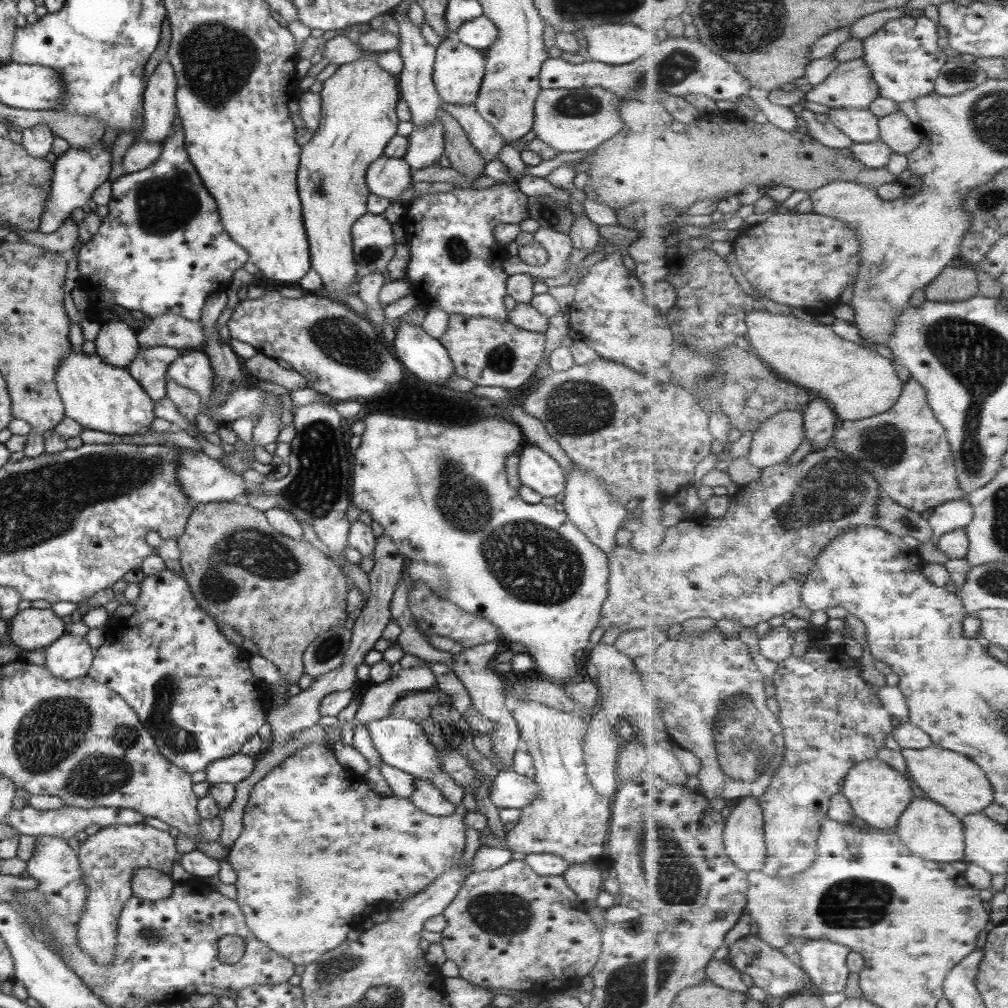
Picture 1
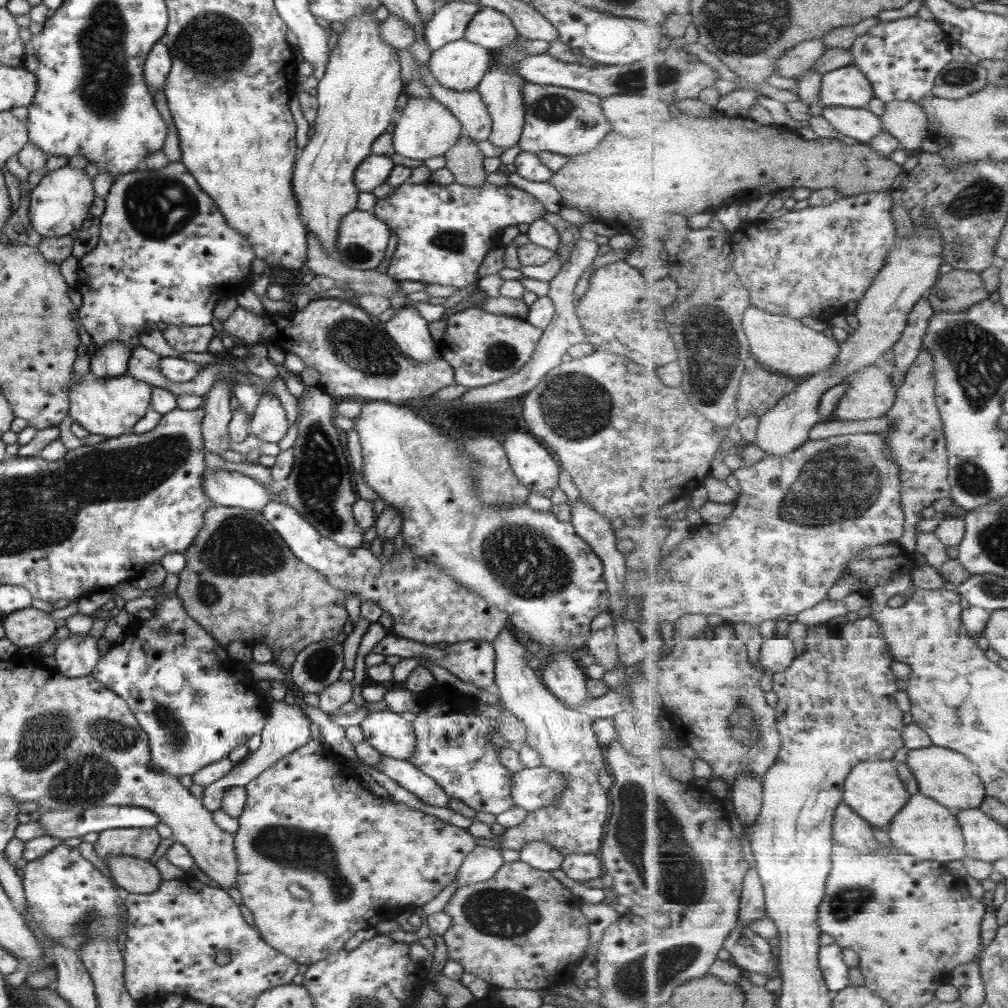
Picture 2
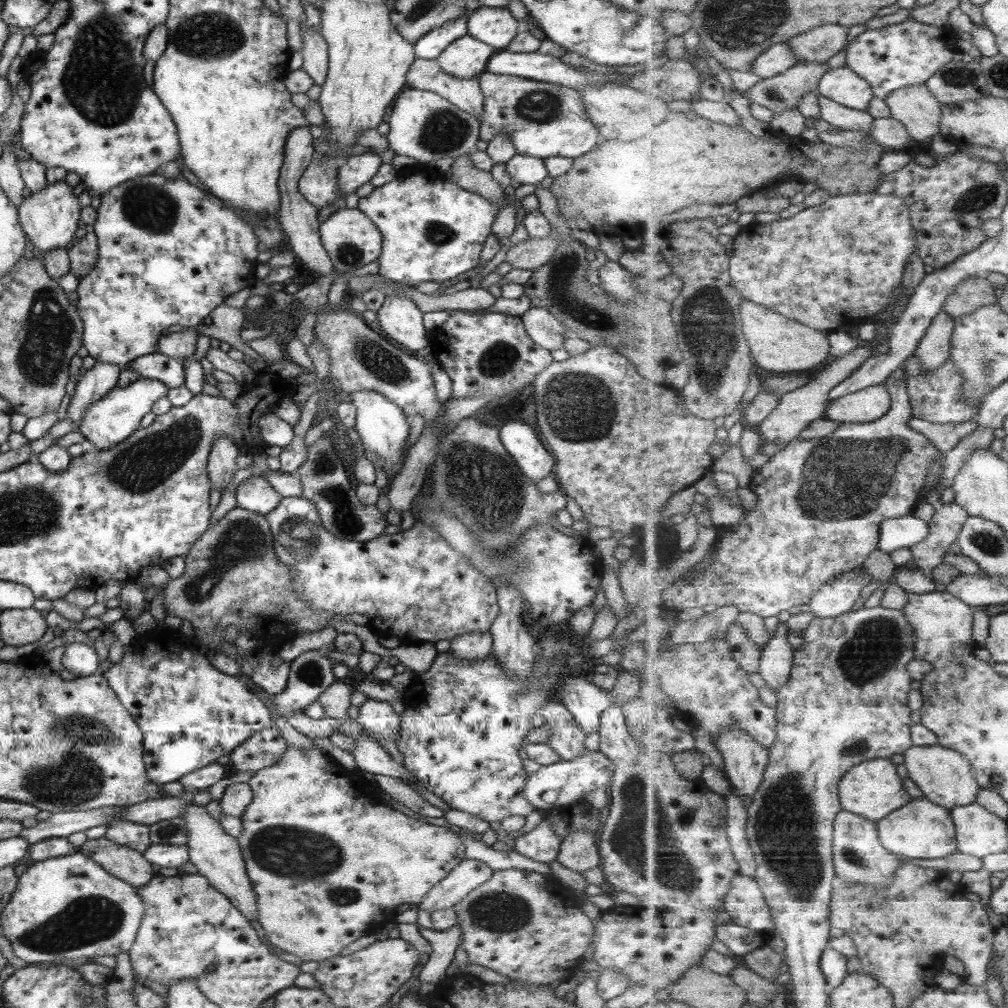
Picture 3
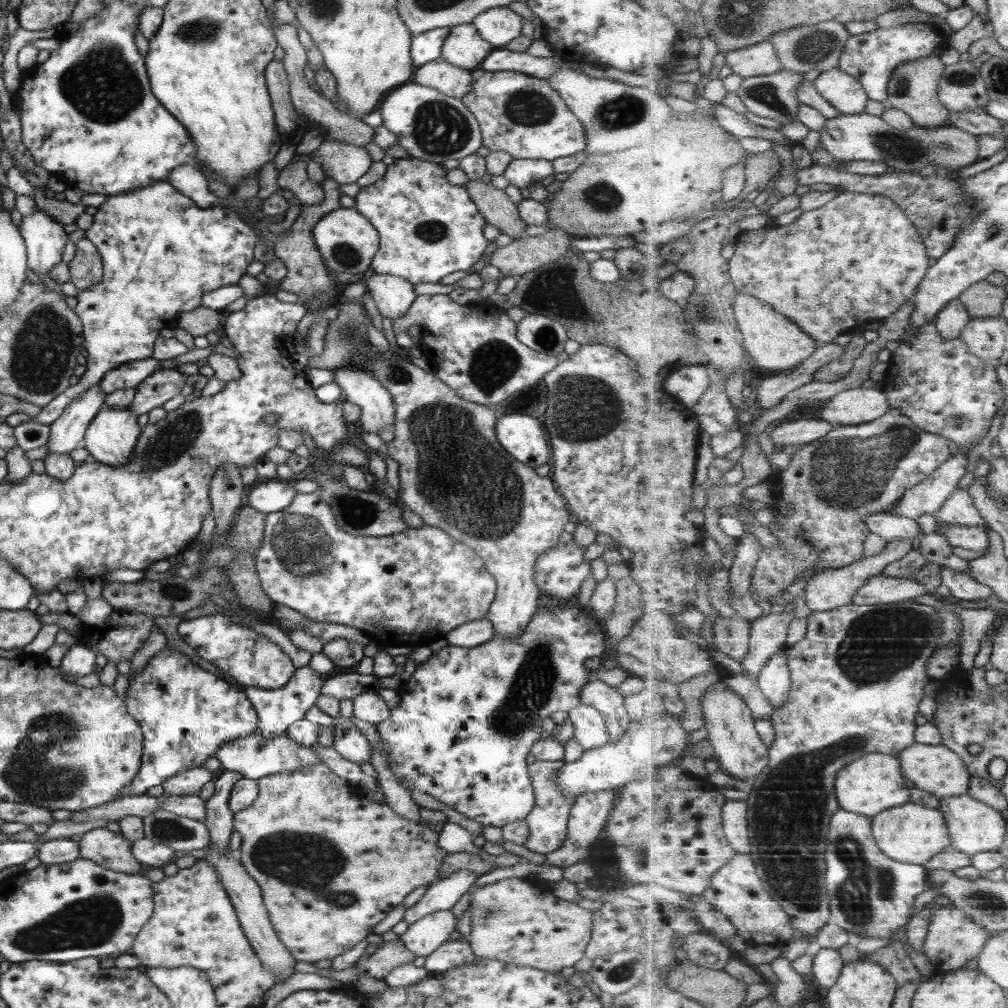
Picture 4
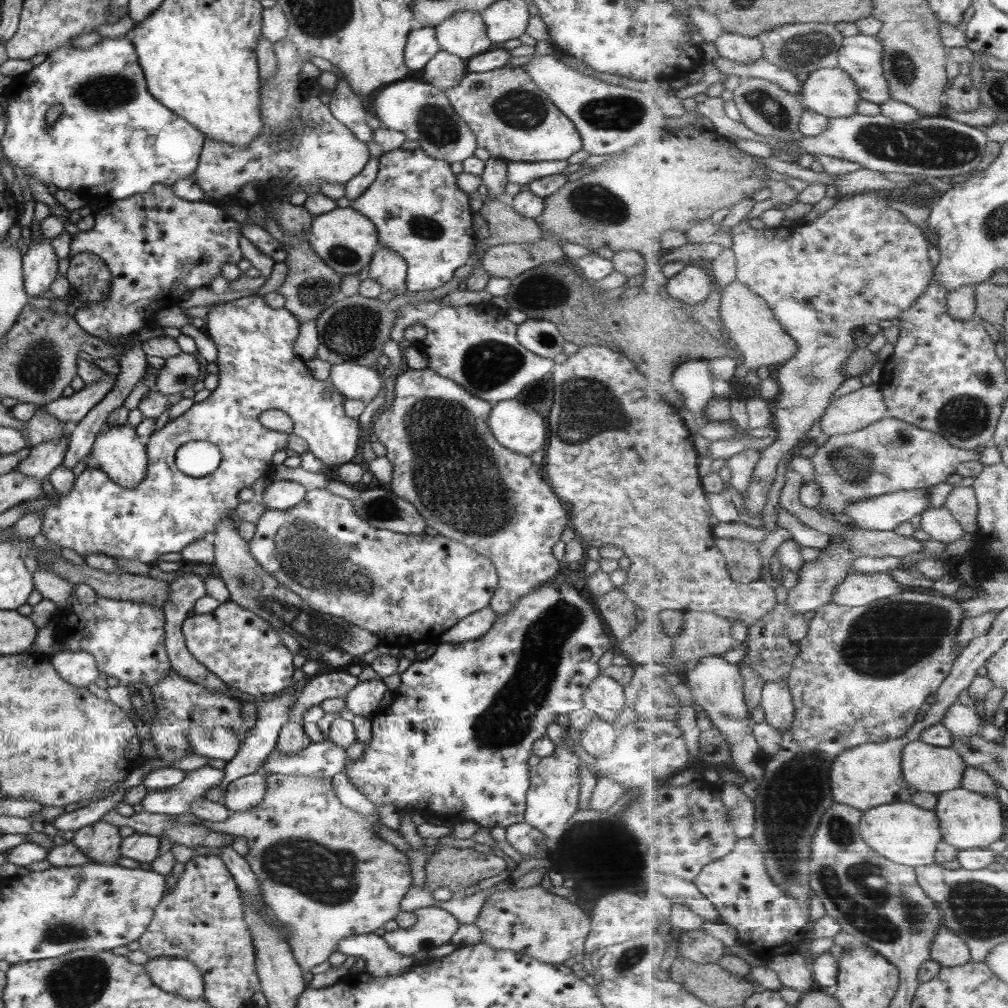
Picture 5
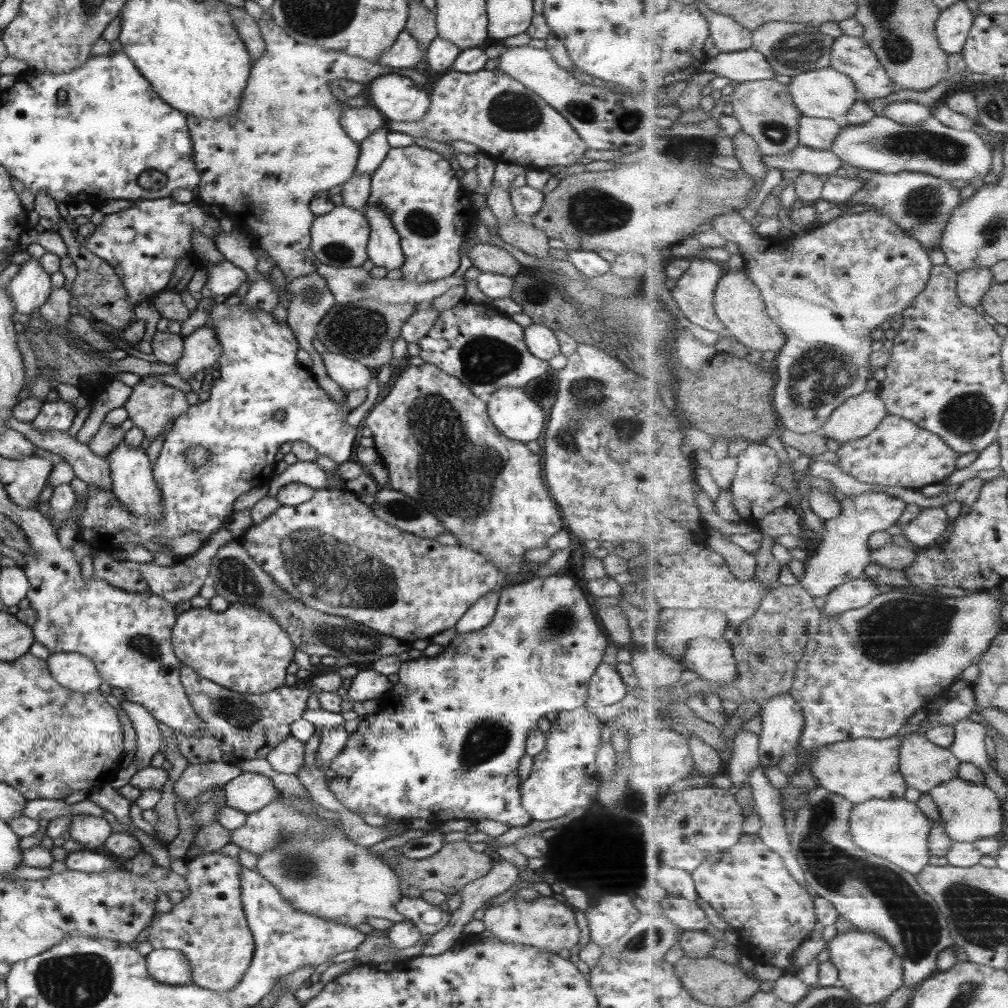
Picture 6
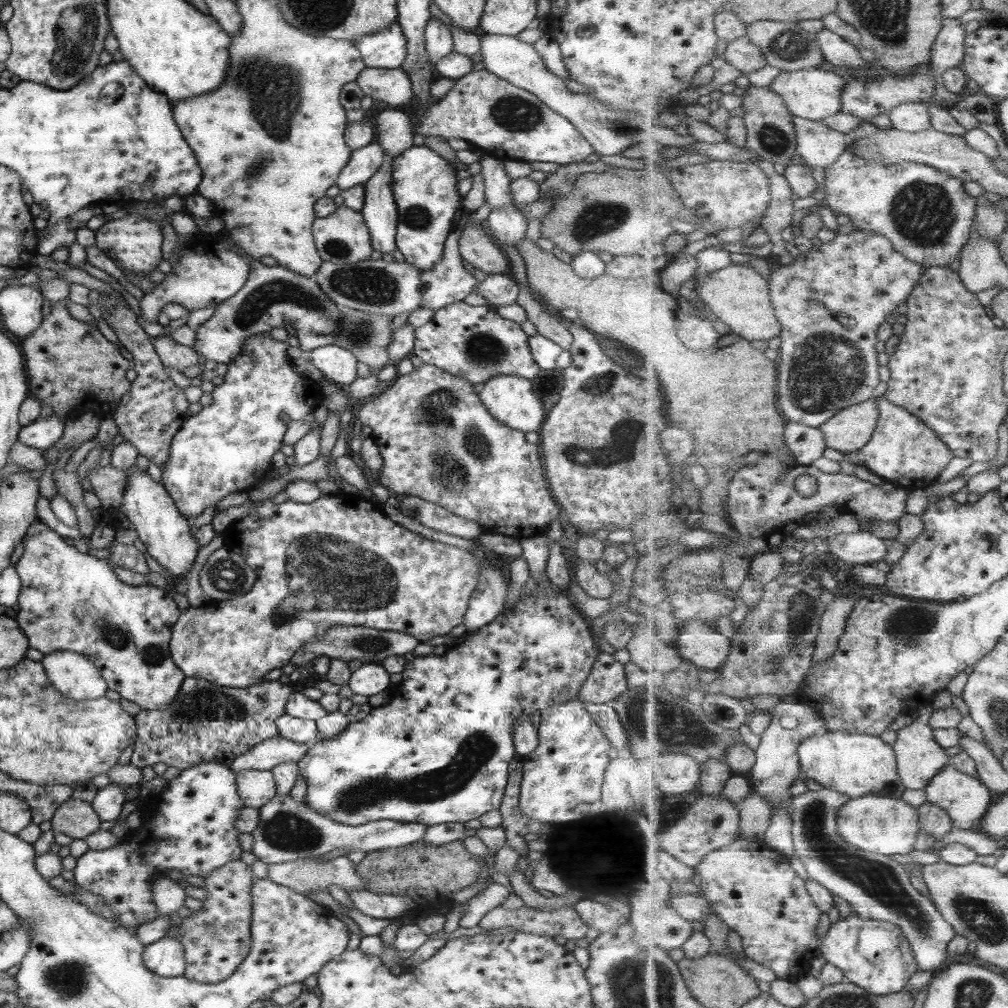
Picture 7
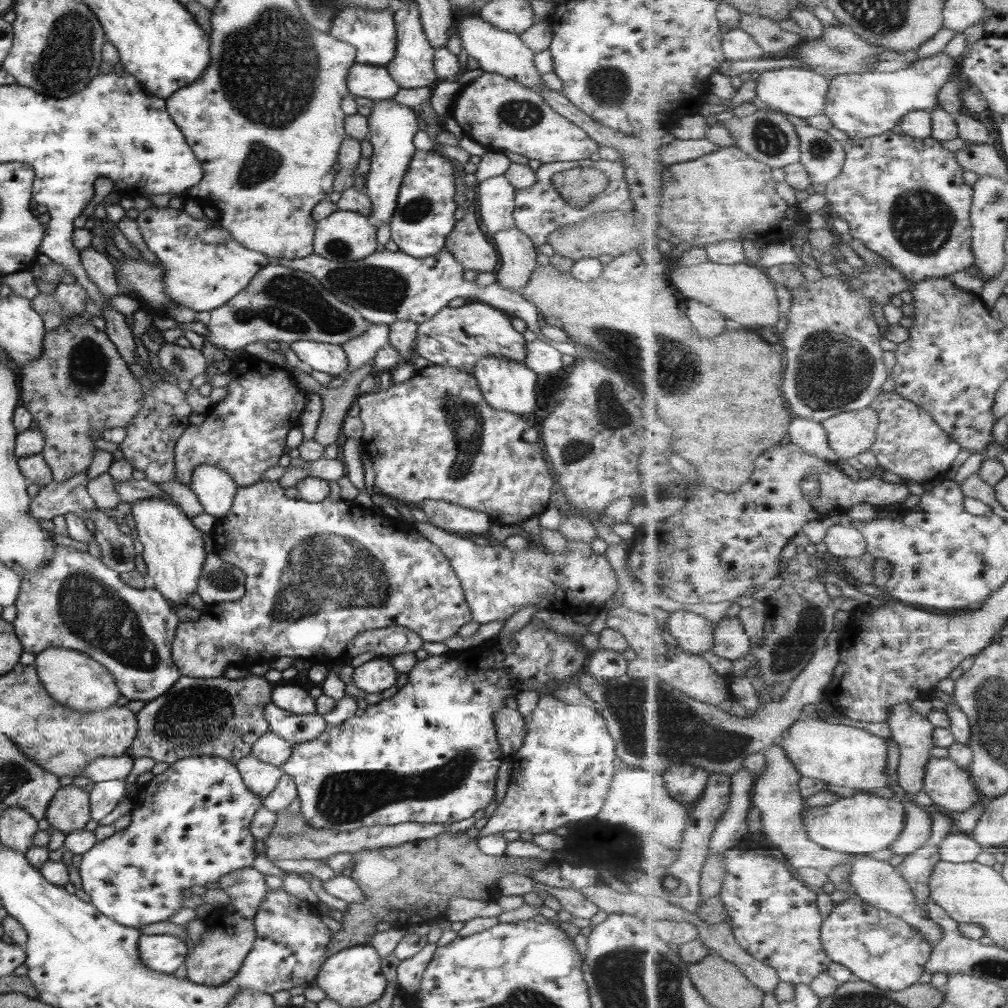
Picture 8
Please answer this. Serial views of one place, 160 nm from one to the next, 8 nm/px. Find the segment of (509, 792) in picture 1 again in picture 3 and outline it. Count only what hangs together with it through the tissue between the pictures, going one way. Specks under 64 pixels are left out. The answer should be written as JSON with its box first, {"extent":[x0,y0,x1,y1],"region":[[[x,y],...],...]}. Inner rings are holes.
{"extent":[523,749,614,811],"region":[[[599,749],[585,753],[573,760],[559,760],[542,766],[533,774],[528,774],[523,796],[537,811],[559,811],[565,805],[577,801],[595,789],[602,786],[607,787],[612,777],[613,768],[614,764]]]}

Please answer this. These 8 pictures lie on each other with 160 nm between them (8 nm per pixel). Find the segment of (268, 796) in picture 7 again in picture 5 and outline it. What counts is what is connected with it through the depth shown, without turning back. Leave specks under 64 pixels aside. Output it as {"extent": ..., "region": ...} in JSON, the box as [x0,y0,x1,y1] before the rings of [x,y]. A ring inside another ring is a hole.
{"extent":[222,773,266,811],"region":[[[251,773],[232,780],[222,796],[222,805],[230,811],[246,811],[255,808],[263,800],[266,780]]]}

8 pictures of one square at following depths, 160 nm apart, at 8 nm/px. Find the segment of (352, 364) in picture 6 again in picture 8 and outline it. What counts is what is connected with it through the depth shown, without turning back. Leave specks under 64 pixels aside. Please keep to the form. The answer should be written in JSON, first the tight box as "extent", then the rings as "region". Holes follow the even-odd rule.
{"extent":[288,340,347,378],"region":[[[298,340],[289,343],[288,352],[293,353],[300,365],[309,370],[325,372],[332,378],[347,369],[347,359],[340,345]]]}

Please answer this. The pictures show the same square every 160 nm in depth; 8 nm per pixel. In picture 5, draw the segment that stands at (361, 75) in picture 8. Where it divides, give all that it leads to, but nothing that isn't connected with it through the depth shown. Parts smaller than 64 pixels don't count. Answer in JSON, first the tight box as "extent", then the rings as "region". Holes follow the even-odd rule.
{"extent":[373,80,476,163],"region":[[[397,80],[385,85],[373,98],[373,110],[385,128],[416,140],[427,156],[446,163],[461,162],[473,154],[476,140],[467,125],[453,112],[444,93],[437,87],[413,80]]]}

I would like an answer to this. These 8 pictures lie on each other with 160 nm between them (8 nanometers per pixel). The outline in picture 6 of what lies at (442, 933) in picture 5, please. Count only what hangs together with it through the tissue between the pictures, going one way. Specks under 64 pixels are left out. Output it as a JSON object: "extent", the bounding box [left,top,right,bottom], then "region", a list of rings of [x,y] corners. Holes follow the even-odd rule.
{"extent":[393,897,450,938],"region":[[[401,897],[393,904],[397,913],[411,922],[413,929],[427,938],[441,931],[449,922],[450,914],[442,912],[437,905],[431,905],[420,898]]]}

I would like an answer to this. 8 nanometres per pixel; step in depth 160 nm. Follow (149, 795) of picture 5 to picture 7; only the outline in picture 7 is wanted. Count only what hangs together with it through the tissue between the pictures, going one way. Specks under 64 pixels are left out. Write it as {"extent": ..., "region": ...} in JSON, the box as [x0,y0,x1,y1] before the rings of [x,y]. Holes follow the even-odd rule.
{"extent":[228,737,310,774],"region":[[[275,737],[257,743],[250,751],[236,756],[228,765],[237,774],[240,770],[268,770],[284,762],[297,762],[310,747],[310,743],[296,743]]]}

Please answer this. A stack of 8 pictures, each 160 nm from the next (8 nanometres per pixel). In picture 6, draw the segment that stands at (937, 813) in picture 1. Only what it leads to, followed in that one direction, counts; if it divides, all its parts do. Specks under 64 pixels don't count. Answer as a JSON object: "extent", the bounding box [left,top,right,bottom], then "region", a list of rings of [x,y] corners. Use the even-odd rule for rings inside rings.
{"extent":[851,798,935,876],"region":[[[905,798],[873,799],[853,807],[851,831],[854,840],[865,852],[886,858],[917,876],[933,856],[929,848],[929,835],[935,824],[917,802],[909,802]]]}

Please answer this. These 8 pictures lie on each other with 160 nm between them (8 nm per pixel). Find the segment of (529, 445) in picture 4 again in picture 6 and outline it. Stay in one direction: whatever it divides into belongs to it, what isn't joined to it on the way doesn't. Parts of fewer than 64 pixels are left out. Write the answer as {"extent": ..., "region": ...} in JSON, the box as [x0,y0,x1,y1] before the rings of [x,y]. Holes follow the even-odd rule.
{"extent":[486,388,547,444],"region":[[[498,388],[489,395],[486,408],[489,421],[505,438],[521,444],[533,440],[539,442],[539,434],[545,428],[547,408],[539,408],[523,388]]]}

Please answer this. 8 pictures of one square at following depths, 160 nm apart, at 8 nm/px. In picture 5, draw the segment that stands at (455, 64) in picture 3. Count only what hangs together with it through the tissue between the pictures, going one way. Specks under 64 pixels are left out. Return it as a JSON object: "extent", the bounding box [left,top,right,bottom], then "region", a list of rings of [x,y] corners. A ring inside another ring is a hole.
{"extent":[434,11,491,61],"region":[[[457,11],[451,13],[445,20],[441,19],[439,24],[434,26],[434,35],[438,42],[438,48],[455,55],[463,61],[473,58],[473,56],[487,52],[491,41],[487,38],[486,28],[480,12]]]}

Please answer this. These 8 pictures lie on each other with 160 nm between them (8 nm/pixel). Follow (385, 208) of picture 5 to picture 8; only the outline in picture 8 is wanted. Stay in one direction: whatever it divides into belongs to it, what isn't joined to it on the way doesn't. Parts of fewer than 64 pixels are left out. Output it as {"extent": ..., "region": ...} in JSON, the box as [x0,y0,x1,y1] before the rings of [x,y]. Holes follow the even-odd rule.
{"extent":[389,150,459,259],"region":[[[416,150],[407,165],[396,196],[396,210],[389,220],[390,238],[398,250],[416,259],[441,251],[459,216],[455,195],[452,164],[433,150]]]}

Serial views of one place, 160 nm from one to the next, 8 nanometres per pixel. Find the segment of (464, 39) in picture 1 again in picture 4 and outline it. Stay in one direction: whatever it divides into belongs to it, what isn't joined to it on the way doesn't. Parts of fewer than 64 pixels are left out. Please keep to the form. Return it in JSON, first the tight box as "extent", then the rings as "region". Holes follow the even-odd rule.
{"extent":[471,7,521,48],"region":[[[508,7],[489,8],[480,12],[471,22],[478,35],[493,48],[501,48],[517,38],[521,30],[521,17]]]}

